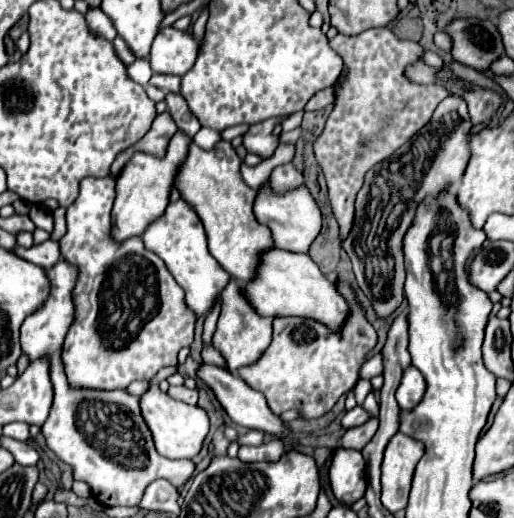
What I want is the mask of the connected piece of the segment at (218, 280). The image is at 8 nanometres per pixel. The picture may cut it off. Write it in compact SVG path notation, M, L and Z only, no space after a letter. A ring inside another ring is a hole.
M184 200L172 202L160 218L148 224L146 232L142 234L142 242L148 250L152 250L156 256L164 260L164 264L168 266L168 272L174 276L178 286L184 288L188 308L192 308L194 314L198 316L208 314L216 298L228 284L230 276L226 270L220 268L216 258L208 252L206 232L200 218L196 218L196 212Z

